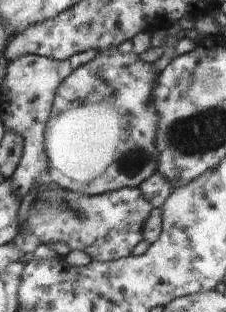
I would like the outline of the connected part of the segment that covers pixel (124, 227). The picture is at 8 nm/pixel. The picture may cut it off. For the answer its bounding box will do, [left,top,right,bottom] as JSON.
[21,185,154,261]

